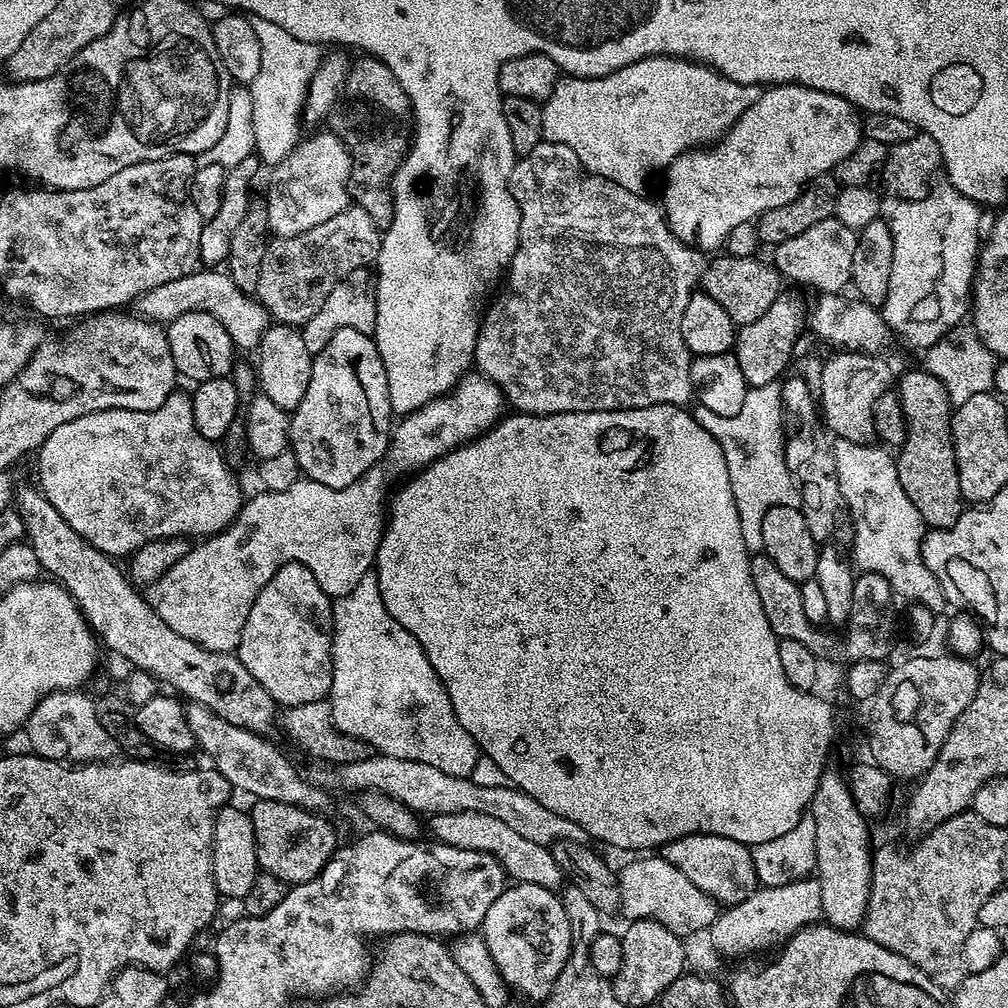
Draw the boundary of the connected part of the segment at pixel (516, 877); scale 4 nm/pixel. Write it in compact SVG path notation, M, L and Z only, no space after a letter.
M474 810L438 814L431 817L432 832L439 843L454 846L458 850L478 850L490 854L513 881L532 884L537 890L556 890L565 883L566 877L554 862L551 847L538 842L530 842L530 838L522 838L506 822L498 818L490 818L490 814L478 814Z

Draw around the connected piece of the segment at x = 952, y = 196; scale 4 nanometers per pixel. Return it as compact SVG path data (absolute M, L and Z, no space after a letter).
M940 183L929 187L926 198L899 201L890 215L894 266L890 266L890 288L882 315L893 337L901 336L918 350L938 342L969 313L972 277L982 247L981 205L953 185Z

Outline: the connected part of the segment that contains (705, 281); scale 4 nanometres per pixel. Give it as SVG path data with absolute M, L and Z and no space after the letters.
M721 254L717 260L710 261L705 268L703 265L698 276L698 284L702 291L710 294L710 298L714 298L714 302L718 302L718 306L722 306L722 310L726 310L726 314L730 314L730 318L738 326L754 322L755 319L762 317L762 314L782 292L780 273L769 261L767 264L760 259L759 255L734 258Z

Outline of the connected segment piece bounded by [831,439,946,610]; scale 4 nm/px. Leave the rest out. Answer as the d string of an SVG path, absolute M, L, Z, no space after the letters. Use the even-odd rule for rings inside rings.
M837 439L831 445L838 486L850 513L854 533L851 559L861 573L873 572L892 583L893 593L909 596L917 605L929 610L945 607L940 583L930 574L920 556L920 541L926 531L925 522L914 510L914 502L906 498L902 482L898 482L896 462L887 447L875 443L859 444ZM876 447L876 448L875 448ZM856 559L856 560L855 560ZM860 567L860 568L859 568Z

